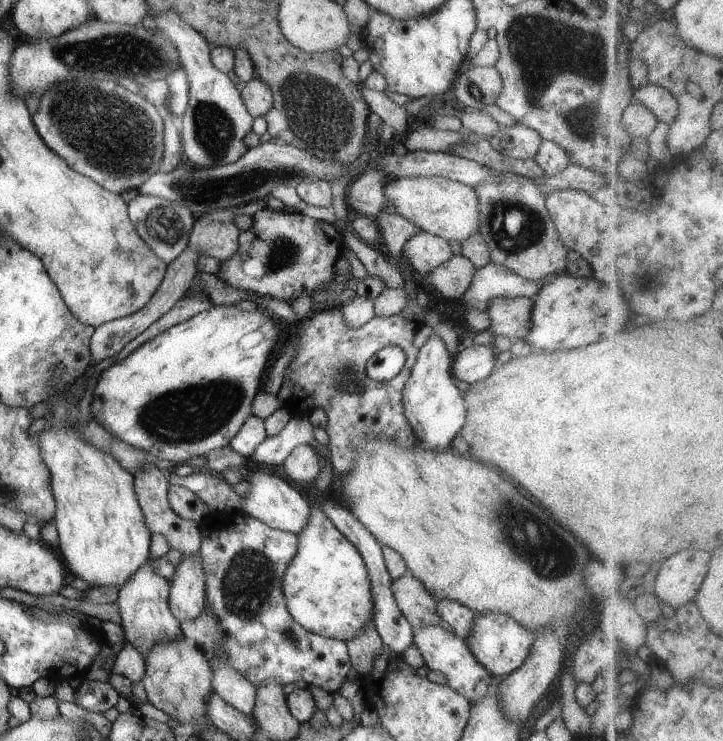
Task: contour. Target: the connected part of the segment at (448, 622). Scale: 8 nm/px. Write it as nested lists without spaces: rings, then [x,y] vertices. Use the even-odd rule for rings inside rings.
[[[437,601],[437,605],[442,624],[466,641],[475,624],[476,613],[456,601]]]

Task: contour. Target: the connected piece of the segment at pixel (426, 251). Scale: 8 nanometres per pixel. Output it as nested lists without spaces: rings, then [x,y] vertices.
[[[424,231],[413,234],[408,239],[408,242],[403,244],[403,256],[408,258],[410,268],[423,275],[433,268],[436,268],[439,264],[442,264],[444,261],[447,261],[452,255],[453,253],[447,240]]]

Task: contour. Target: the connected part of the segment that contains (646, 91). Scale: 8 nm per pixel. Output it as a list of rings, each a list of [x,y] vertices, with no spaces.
[[[656,83],[637,88],[635,98],[636,101],[647,104],[661,121],[670,126],[673,126],[681,115],[682,108],[678,97],[670,89]]]

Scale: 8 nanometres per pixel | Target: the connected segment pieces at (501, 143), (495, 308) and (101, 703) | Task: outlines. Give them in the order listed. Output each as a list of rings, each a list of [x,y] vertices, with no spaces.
[[[514,125],[509,128],[502,126],[489,141],[502,156],[526,161],[535,158],[543,138],[533,128]]]
[[[526,297],[492,299],[487,310],[491,320],[489,332],[507,336],[512,342],[524,339],[531,328],[534,303],[534,299]]]
[[[84,679],[73,692],[74,702],[90,712],[106,712],[116,704],[119,694],[110,682]]]

